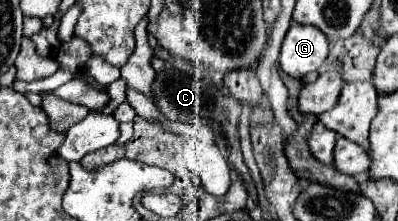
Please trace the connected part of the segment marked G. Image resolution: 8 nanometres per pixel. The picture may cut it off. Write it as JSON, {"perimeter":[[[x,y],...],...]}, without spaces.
{"perimeter":[[[292,23],[280,53],[280,69],[292,77],[304,77],[320,69],[328,55],[328,39],[314,25],[298,25]]]}

